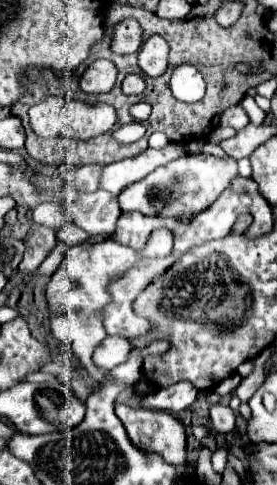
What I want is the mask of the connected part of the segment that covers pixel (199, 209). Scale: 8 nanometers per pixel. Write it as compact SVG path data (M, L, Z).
M187 155L159 169L151 171L141 181L135 181L127 189L117 195L119 207L123 213L137 211L145 213L147 217L171 217L179 221L189 221L191 217L203 213L203 209L211 207L213 201L231 185L237 177L237 163L233 159L221 161L211 155Z

